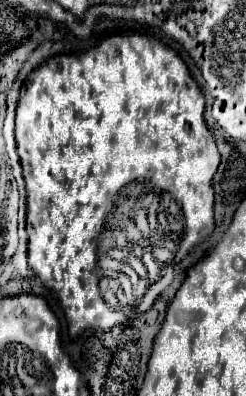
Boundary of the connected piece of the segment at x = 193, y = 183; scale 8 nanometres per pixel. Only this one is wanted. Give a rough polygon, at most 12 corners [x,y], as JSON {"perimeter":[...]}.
{"perimeter":[[116,32],[20,89],[28,263],[72,337],[110,215],[214,229],[204,95]]}

